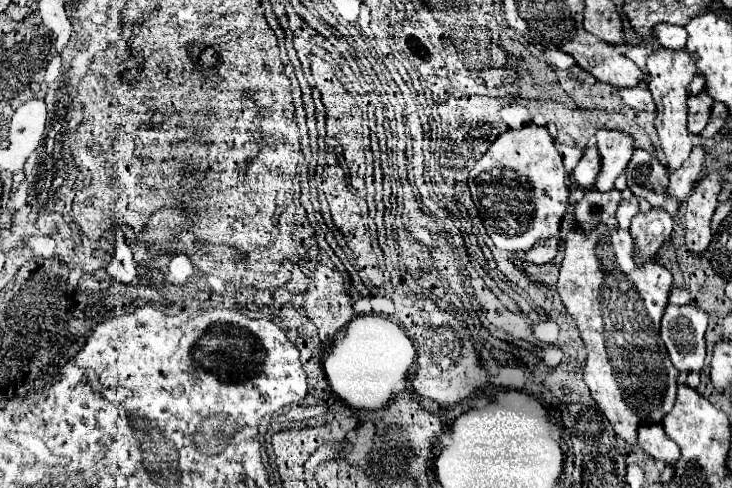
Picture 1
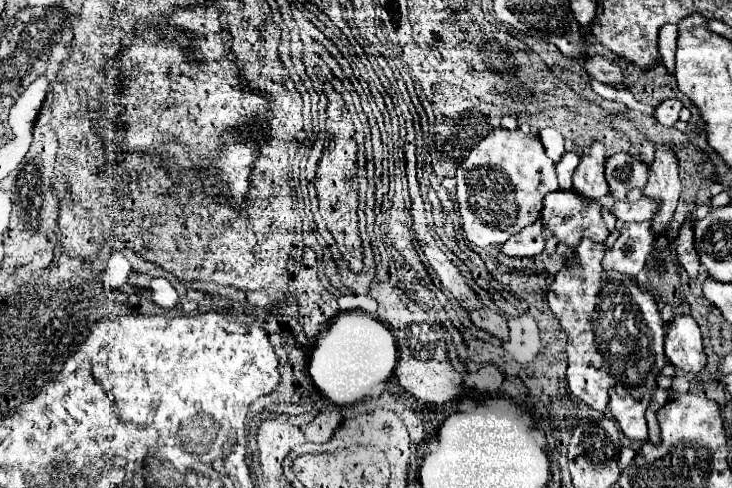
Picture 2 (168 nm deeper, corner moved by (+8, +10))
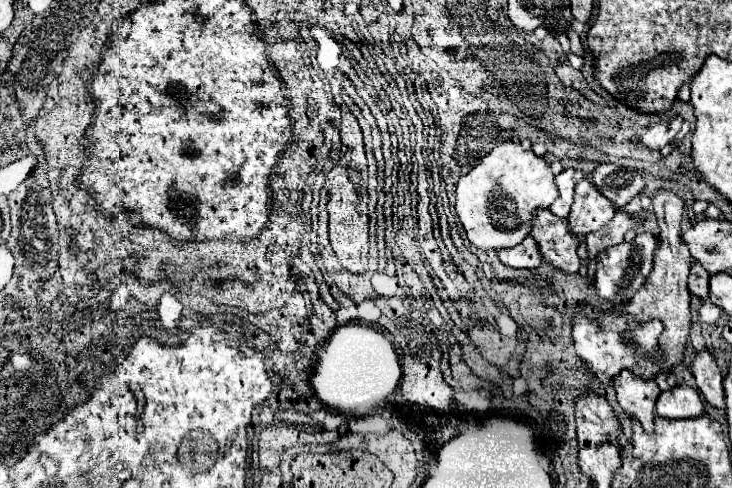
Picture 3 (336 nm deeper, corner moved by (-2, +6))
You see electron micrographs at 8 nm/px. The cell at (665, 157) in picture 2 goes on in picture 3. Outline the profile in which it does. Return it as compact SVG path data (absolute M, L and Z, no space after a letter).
M660 188L652 196L652 206L654 206L654 216L660 226L660 236L658 236L658 250L654 254L654 268L644 282L644 286L634 294L632 302L622 306L622 314L632 314L636 320L650 320L658 318L664 324L664 332L660 336L660 344L666 352L666 360L662 370L668 372L672 370L674 364L682 362L682 352L686 344L686 336L690 332L690 290L688 290L688 268L692 262L692 256L688 252L688 244L682 240L682 220L684 220L684 200L674 194L672 190Z

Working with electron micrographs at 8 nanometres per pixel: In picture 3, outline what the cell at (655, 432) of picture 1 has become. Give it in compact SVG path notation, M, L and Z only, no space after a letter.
M620 372L614 378L614 390L622 410L642 424L646 432L654 432L654 408L660 388L654 380L638 380L632 372Z

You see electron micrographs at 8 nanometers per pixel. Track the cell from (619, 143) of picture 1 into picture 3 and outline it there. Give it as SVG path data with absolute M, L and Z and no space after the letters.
M582 178L582 182L576 184L576 194L574 194L574 204L572 212L568 216L570 230L576 236L586 236L604 224L608 224L614 216L614 204L604 198L602 192L590 182L588 178Z

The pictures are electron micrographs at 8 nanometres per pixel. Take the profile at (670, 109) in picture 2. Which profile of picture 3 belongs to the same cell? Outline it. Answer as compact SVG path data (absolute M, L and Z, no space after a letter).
M672 116L672 118L666 118L650 128L644 130L642 134L642 144L650 150L660 150L664 148L670 140L674 140L674 136L680 132L680 126L682 126L682 118L680 116Z

